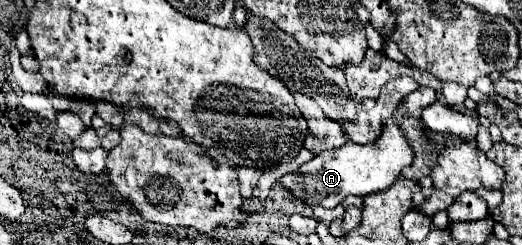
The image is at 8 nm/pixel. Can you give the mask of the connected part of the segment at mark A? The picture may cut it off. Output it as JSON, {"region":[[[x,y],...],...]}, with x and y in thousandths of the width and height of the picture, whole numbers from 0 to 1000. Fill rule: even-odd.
{"region":[[[803,351],[795,376],[787,376],[776,400],[776,424],[768,424],[764,465],[745,482],[738,498],[738,522],[730,539],[730,563],[718,588],[661,588],[646,612],[626,612],[607,629],[600,653],[584,661],[580,678],[573,678],[565,702],[546,710],[538,727],[538,751],[546,776],[557,784],[561,808],[584,824],[588,841],[619,841],[619,849],[642,849],[661,800],[676,792],[676,800],[699,800],[711,784],[726,784],[734,767],[745,767],[761,727],[764,702],[784,678],[791,661],[791,612],[780,588],[764,506],[768,506],[768,473],[776,457],[784,457],[795,482],[807,482],[807,449],[818,441],[822,424],[830,424],[837,408],[837,376],[818,359],[818,351]]]}

